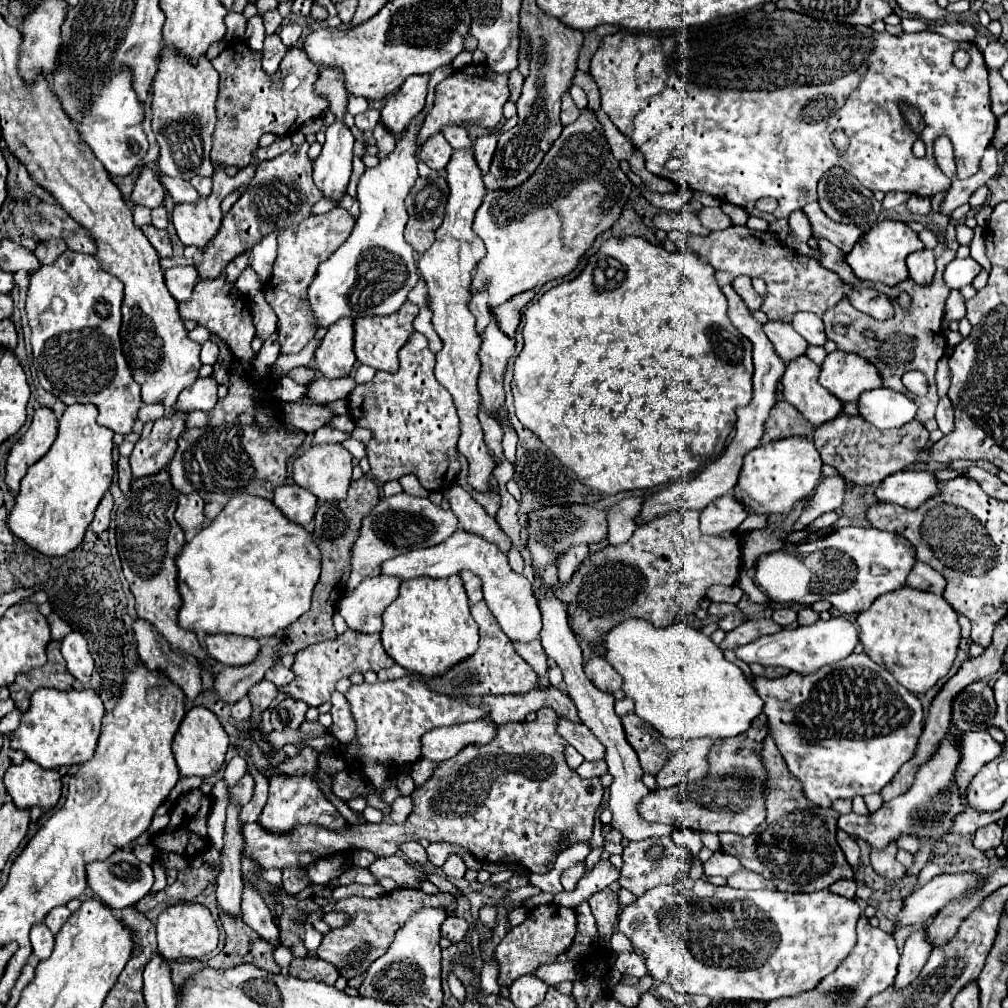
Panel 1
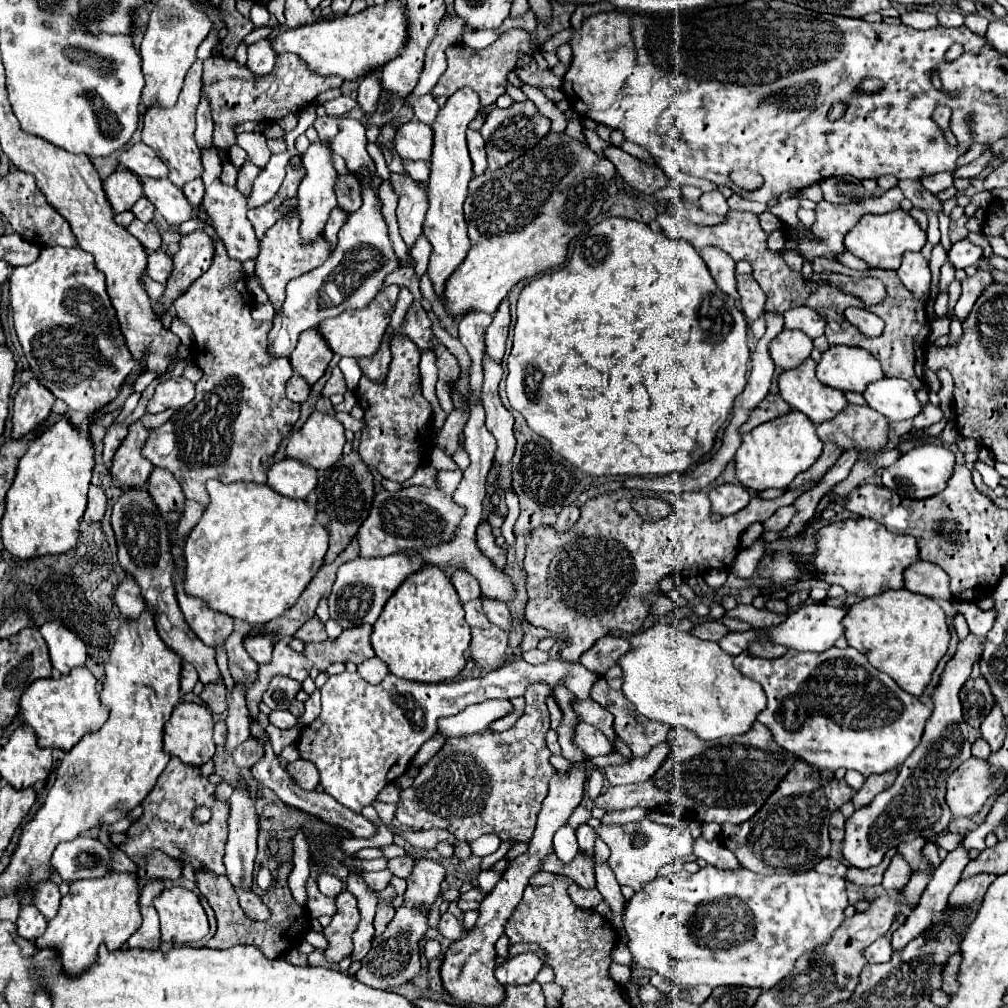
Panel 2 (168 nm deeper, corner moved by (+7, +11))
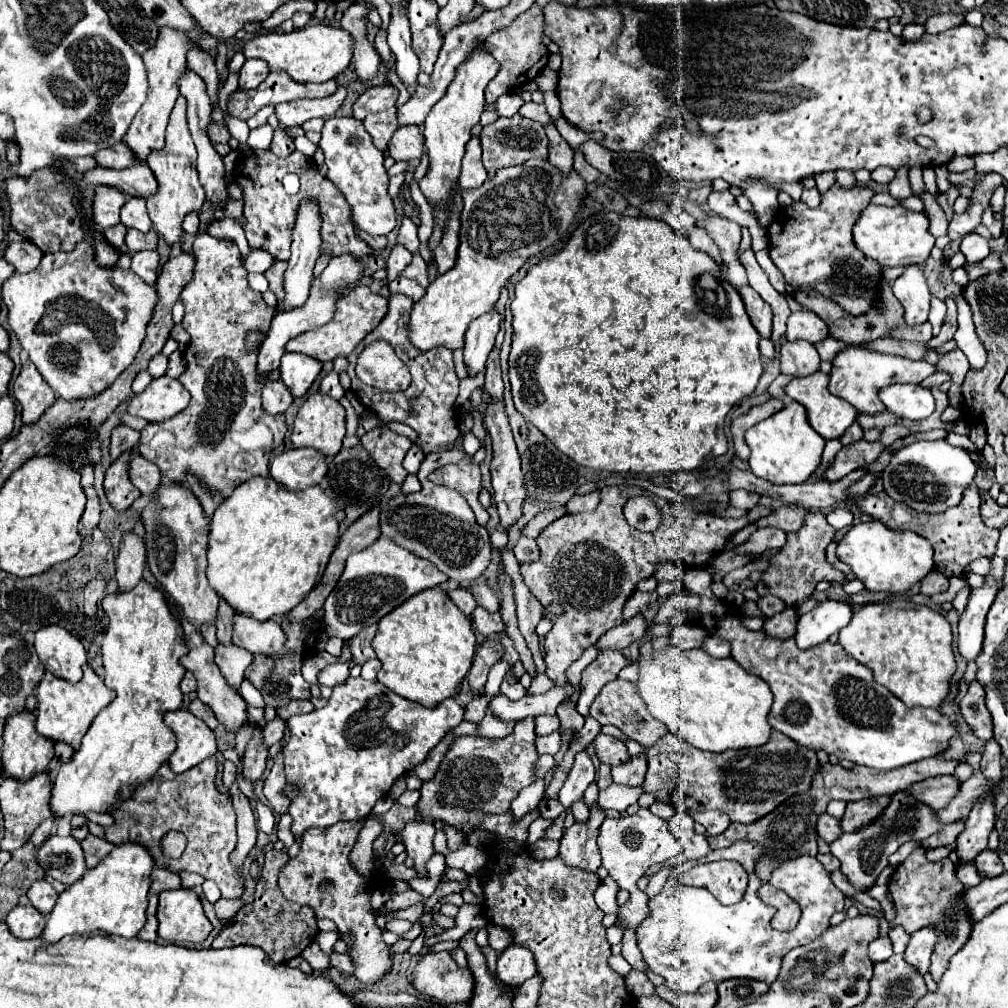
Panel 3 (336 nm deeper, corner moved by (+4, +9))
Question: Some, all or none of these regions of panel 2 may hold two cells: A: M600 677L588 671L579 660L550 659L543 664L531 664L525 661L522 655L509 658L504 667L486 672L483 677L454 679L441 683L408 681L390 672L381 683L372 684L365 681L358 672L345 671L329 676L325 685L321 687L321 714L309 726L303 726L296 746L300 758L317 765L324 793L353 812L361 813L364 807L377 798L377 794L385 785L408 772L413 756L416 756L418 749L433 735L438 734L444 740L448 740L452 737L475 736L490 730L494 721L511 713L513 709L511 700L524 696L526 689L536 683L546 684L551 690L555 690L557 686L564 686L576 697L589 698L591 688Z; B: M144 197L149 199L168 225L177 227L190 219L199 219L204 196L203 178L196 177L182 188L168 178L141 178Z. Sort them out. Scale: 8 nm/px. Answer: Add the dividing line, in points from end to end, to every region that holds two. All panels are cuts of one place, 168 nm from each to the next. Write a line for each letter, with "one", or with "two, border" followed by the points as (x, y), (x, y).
A: two, border (510, 700), (487, 699), (468, 704), (452, 715), (441, 716), (437, 720), (436, 733)
B: two, border (182, 187), (182, 192), (190, 202), (201, 204)

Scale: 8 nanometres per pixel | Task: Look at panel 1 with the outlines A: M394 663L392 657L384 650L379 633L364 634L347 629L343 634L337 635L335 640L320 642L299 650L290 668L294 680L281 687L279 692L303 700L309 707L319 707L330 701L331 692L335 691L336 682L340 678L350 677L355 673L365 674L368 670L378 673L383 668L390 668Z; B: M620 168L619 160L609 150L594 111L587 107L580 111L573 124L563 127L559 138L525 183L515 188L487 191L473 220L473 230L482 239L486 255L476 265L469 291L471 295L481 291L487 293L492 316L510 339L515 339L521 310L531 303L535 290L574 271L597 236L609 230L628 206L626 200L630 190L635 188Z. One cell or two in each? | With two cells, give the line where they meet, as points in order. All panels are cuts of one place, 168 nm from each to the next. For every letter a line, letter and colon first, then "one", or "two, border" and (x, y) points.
A: one
B: two, border (534, 291), (531, 289), (522, 291), (501, 303), (492, 312)

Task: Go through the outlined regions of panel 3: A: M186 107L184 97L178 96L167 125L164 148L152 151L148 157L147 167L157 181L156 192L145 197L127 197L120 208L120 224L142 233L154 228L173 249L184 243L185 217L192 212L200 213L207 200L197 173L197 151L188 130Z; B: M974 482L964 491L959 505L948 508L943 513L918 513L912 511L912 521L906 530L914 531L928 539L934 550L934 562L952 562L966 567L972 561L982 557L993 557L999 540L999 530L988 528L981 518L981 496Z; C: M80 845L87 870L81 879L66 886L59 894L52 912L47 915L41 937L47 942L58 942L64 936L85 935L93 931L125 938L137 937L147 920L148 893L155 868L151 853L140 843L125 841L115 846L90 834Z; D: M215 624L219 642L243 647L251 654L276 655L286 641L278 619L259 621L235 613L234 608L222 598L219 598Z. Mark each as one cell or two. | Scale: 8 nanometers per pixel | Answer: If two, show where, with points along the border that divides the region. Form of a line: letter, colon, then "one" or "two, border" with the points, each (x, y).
A: two, border (145, 197), (144, 206), (153, 227)
B: one
C: two, border (115, 846), (94, 866), (87, 869)
D: two, border (235, 613), (231, 617), (232, 629), (230, 635), (232, 642)

